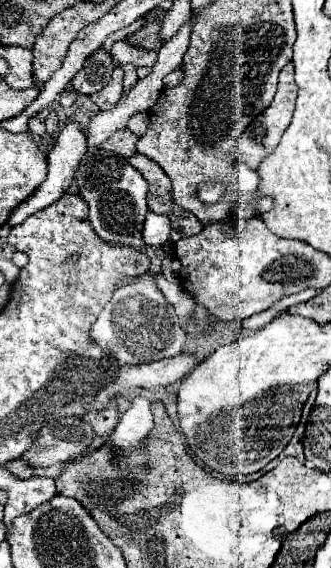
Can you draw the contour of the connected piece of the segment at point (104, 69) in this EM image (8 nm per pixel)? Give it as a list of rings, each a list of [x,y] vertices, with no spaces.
[[[100,48],[96,54],[92,54],[90,58],[86,58],[84,66],[72,78],[70,84],[80,94],[100,92],[110,82],[110,76],[112,76],[114,68],[116,68],[114,60],[104,52],[104,48]]]

